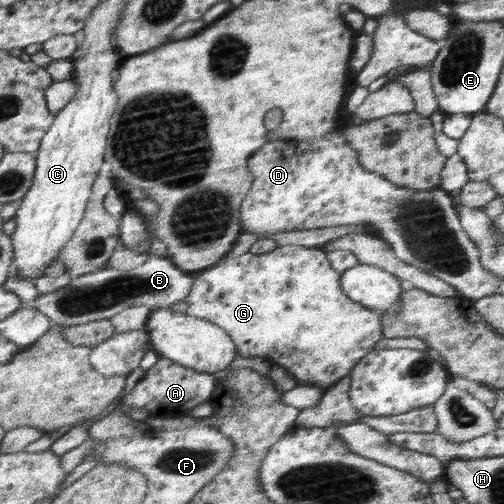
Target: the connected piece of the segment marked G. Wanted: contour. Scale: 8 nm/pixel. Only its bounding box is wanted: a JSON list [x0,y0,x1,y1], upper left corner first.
[170,245,384,394]

